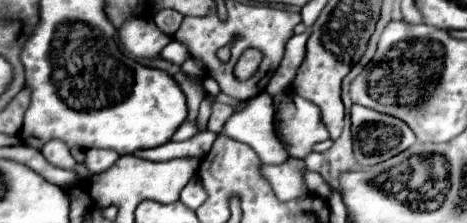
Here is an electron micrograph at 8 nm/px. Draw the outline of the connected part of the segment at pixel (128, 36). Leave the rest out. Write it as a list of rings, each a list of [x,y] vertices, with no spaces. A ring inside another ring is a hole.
[[[140,16],[126,18],[122,28],[118,30],[118,36],[122,46],[136,58],[156,58],[172,40],[154,24],[154,20],[146,20]]]

